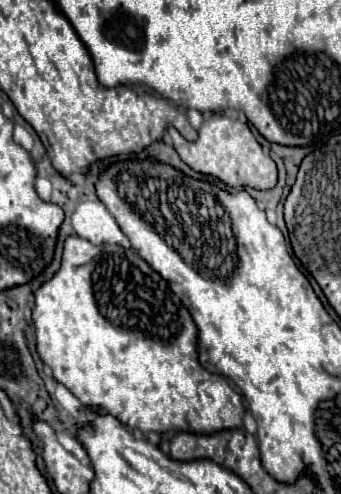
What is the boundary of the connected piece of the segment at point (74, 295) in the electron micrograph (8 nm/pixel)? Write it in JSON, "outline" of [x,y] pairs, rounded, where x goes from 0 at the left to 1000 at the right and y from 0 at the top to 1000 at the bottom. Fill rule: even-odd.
{"outline":[[[217,484],[217,488],[188,488],[182,504],[182,532],[176,545],[158,553],[152,565],[123,573],[100,589],[100,621],[94,621],[94,650],[100,650],[100,670],[106,670],[106,706],[117,727],[152,747],[158,767],[199,783],[240,820],[270,820],[293,824],[311,836],[334,840],[352,856],[375,860],[381,868],[411,868],[422,877],[463,872],[557,872],[557,877],[628,877],[645,868],[692,868],[710,864],[710,840],[716,840],[716,820],[704,812],[704,800],[669,779],[669,771],[651,759],[610,755],[587,735],[581,735],[581,711],[575,711],[575,682],[581,666],[551,634],[551,626],[528,613],[528,605],[493,585],[493,573],[422,528],[411,524],[387,504],[352,500],[352,496],[264,496],[258,488]]]}

